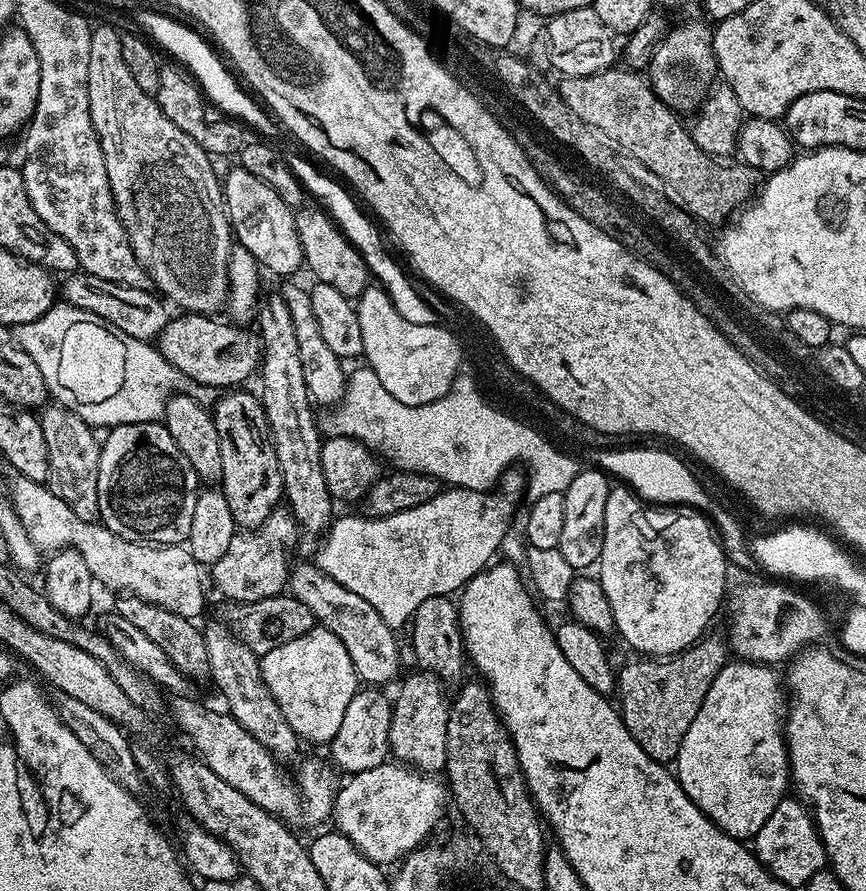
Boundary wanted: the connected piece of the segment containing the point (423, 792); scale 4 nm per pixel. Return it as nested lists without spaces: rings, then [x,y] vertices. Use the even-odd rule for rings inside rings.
[[[385,762],[380,766],[375,766],[372,770],[362,770],[361,773],[349,775],[345,780],[345,784],[343,781],[343,783],[339,785],[336,793],[336,801],[332,807],[331,819],[333,821],[336,820],[336,824],[334,824],[335,831],[340,832],[346,838],[350,838],[350,842],[354,842],[354,846],[357,850],[359,850],[359,852],[361,852],[361,854],[363,854],[366,858],[370,858],[370,862],[374,862],[375,864],[379,864],[381,866],[389,866],[388,864],[392,863],[392,865],[395,865],[398,861],[407,856],[408,853],[415,852],[417,848],[421,847],[421,845],[429,839],[429,837],[427,838],[428,834],[439,820],[440,815],[444,812],[444,800],[446,804],[445,781],[437,778],[435,775],[425,774],[415,768],[410,768],[407,764],[399,762]]]

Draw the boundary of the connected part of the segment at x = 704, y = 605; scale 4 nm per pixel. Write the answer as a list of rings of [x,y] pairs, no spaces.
[[[628,486],[618,487],[622,488],[613,487],[606,498],[606,518],[604,519],[604,530],[600,541],[602,554],[598,561],[598,569],[600,568],[598,581],[602,590],[605,591],[606,598],[609,600],[610,609],[613,610],[615,631],[636,651],[633,653],[643,654],[648,658],[676,656],[680,652],[686,651],[687,648],[691,648],[697,640],[701,639],[709,631],[708,623],[715,618],[716,611],[722,608],[722,605],[725,603],[726,592],[724,596],[724,583],[728,580],[728,572],[730,573],[729,562],[724,556],[724,548],[707,515],[701,514],[695,508],[689,506],[661,506],[645,502],[632,488]]]

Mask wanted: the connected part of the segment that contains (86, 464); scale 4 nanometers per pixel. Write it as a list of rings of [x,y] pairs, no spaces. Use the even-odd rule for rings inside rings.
[[[55,402],[49,403],[39,413],[42,435],[46,437],[46,458],[48,459],[48,489],[78,518],[95,521],[100,515],[98,510],[98,462],[100,446],[94,442],[93,425],[87,424],[78,414]]]

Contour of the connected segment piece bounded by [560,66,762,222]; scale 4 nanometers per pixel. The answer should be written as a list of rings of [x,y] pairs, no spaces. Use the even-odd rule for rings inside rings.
[[[613,66],[590,74],[588,77],[565,76],[560,81],[564,86],[564,100],[567,100],[571,108],[576,108],[576,112],[580,112],[580,116],[584,116],[588,124],[596,124],[596,128],[604,128],[604,132],[608,132],[612,140],[620,140],[620,145],[624,145],[624,148],[627,148],[633,155],[644,160],[645,164],[652,168],[652,172],[662,178],[667,189],[671,190],[669,200],[674,206],[684,210],[695,221],[724,219],[727,221],[733,213],[743,209],[753,199],[754,190],[761,187],[762,173],[760,170],[745,167],[740,162],[728,164],[732,162],[725,162],[723,159],[702,151],[694,142],[692,133],[686,124],[680,121],[683,119],[657,98],[651,83],[639,71],[629,70],[623,66]]]

